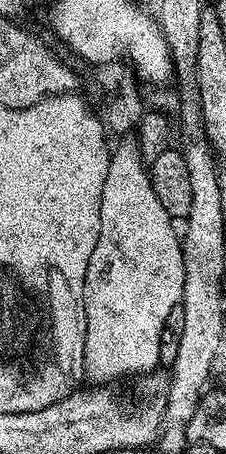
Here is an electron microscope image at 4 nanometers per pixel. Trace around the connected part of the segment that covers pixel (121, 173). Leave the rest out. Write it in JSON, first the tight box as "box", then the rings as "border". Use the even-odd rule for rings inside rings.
{"box":[81,135,185,383],"border":[[[127,135],[111,154],[109,175],[101,191],[101,227],[97,247],[89,255],[89,267],[83,284],[83,310],[87,316],[87,338],[83,344],[81,360],[95,383],[111,383],[118,377],[131,377],[134,373],[147,373],[158,366],[158,344],[166,316],[175,304],[183,300],[185,267],[180,234],[175,233],[173,218],[157,200],[151,186],[148,166],[139,153],[139,143]]]}

